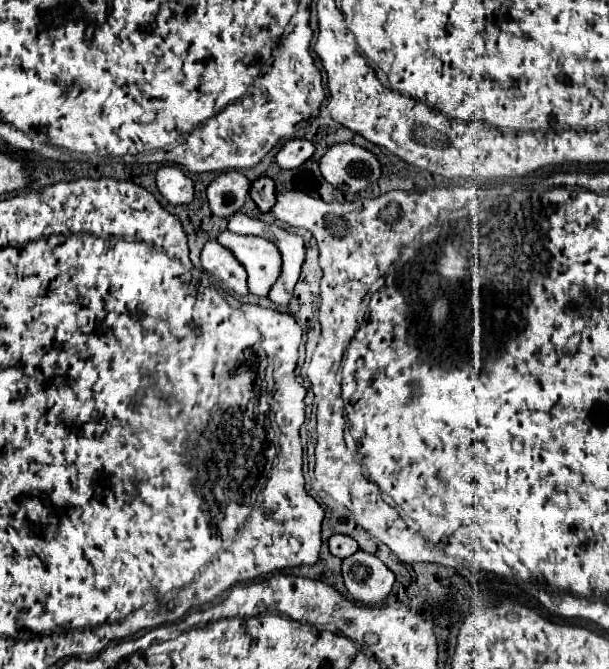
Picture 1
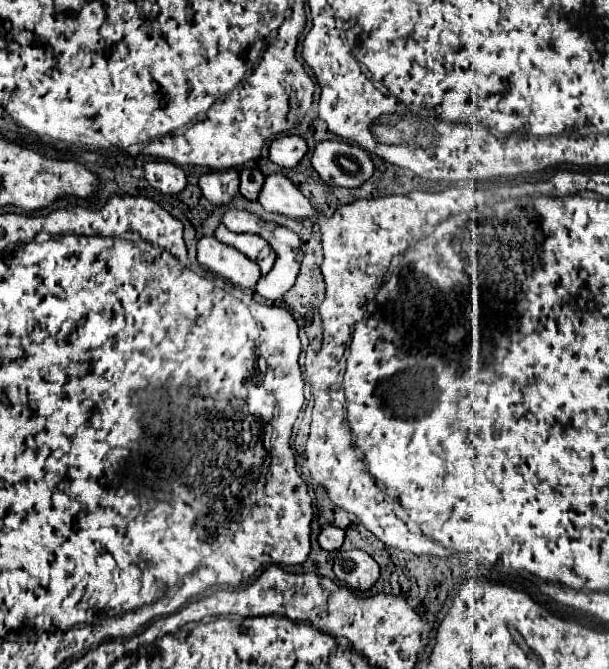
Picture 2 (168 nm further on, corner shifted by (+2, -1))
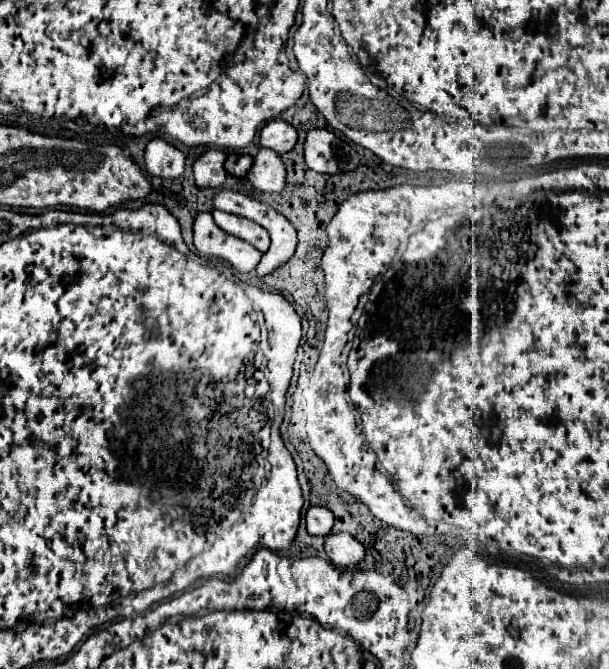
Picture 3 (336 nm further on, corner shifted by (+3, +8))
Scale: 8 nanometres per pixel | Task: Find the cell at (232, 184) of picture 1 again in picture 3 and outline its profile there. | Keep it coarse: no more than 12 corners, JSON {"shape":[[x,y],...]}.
{"shape":[[206,150],[194,160],[196,186],[218,188],[226,180],[226,152]]}

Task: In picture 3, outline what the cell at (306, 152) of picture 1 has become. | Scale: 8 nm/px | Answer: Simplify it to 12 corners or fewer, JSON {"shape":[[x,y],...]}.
{"shape":[[270,120],[260,144],[276,154],[290,152],[298,140],[284,120]]}

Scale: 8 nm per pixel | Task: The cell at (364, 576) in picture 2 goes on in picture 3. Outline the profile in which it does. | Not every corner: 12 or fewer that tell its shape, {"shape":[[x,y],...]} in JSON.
{"shape":[[328,534],[326,554],[336,566],[356,566],[364,546],[350,534]]}

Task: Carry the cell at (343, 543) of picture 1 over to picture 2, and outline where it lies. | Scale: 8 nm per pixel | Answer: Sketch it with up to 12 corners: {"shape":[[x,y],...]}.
{"shape":[[325,527],[319,545],[325,551],[341,549],[345,533],[339,527]]}

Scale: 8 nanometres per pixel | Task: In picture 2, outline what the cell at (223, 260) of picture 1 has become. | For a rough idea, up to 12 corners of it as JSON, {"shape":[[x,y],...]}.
{"shape":[[203,237],[197,261],[241,289],[261,273],[237,249]]}

